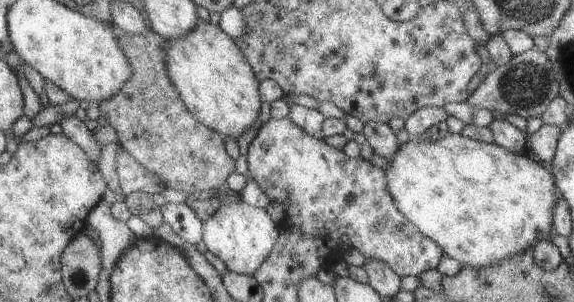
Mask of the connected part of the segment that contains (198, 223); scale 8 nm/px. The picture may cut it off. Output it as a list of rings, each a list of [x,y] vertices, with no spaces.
[[[167,202],[160,209],[165,222],[171,225],[175,232],[181,233],[186,243],[196,246],[204,239],[204,222],[189,205]]]

